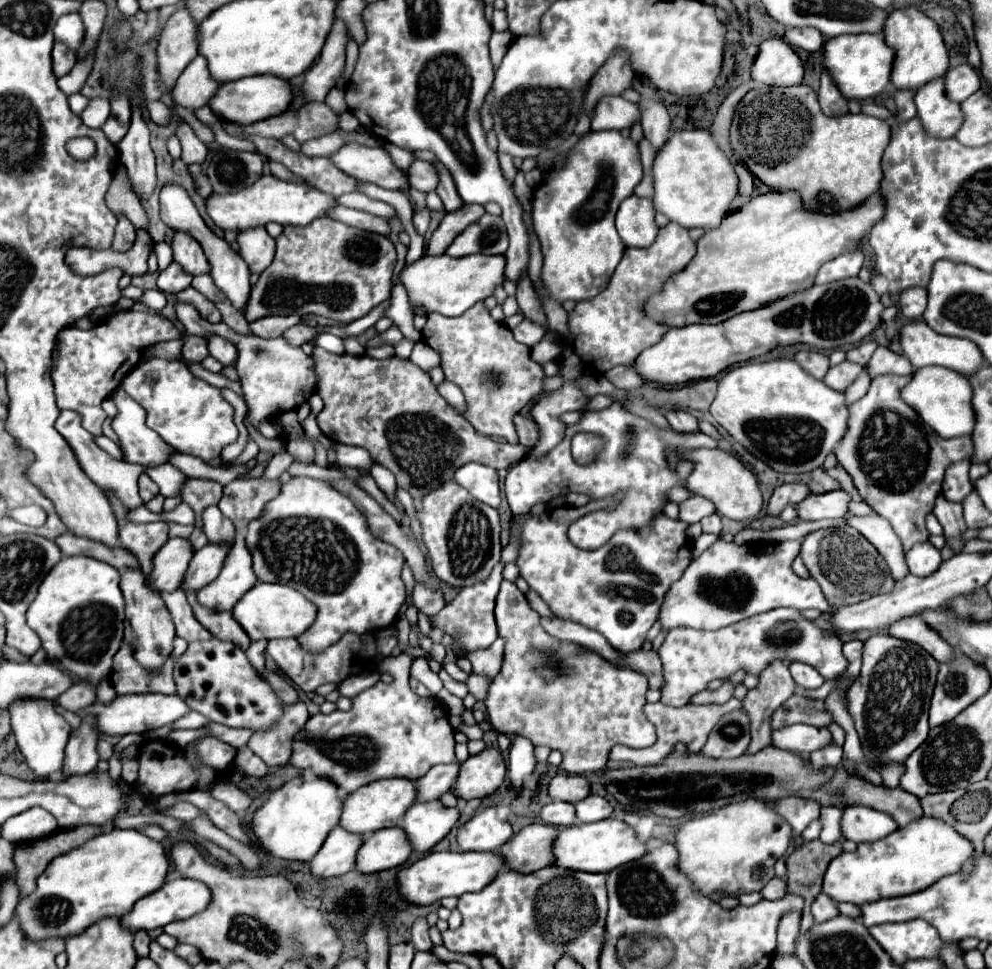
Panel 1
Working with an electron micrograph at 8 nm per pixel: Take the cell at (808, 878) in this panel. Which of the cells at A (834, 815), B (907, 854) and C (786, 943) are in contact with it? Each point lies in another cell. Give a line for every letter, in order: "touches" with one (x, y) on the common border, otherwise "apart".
A: touches (829, 843)
B: touches (826, 869)
C: touches (800, 921)

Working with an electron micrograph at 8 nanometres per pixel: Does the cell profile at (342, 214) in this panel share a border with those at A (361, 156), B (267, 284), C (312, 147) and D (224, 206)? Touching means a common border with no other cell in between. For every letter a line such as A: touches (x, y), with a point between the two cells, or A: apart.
A: apart
B: touches (355, 226)
C: apart
D: touches (331, 209)

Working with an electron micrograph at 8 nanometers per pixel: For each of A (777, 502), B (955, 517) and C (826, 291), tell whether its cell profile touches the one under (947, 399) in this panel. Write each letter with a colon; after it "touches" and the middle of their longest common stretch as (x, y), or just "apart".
A: apart
B: apart
C: apart

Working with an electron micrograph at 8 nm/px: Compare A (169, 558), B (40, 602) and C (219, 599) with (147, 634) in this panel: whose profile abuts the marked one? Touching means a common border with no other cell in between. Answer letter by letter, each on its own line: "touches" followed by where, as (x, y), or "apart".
A: touches (149, 588)
B: touches (124, 607)
C: apart

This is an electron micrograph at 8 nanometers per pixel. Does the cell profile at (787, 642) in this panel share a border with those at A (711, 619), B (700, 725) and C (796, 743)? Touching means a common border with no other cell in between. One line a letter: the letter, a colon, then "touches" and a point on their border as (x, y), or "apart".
A: touches (735, 622)
B: touches (674, 706)
C: apart

